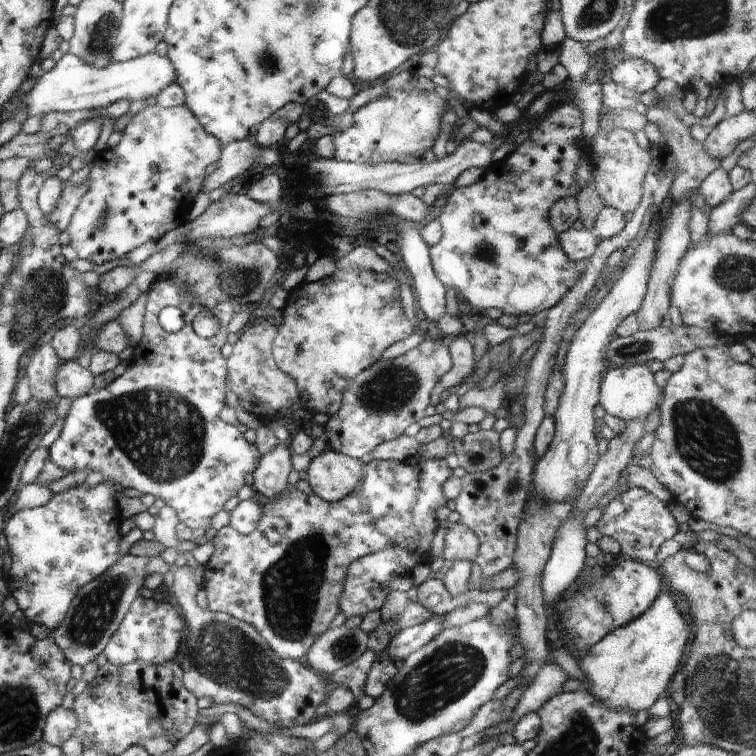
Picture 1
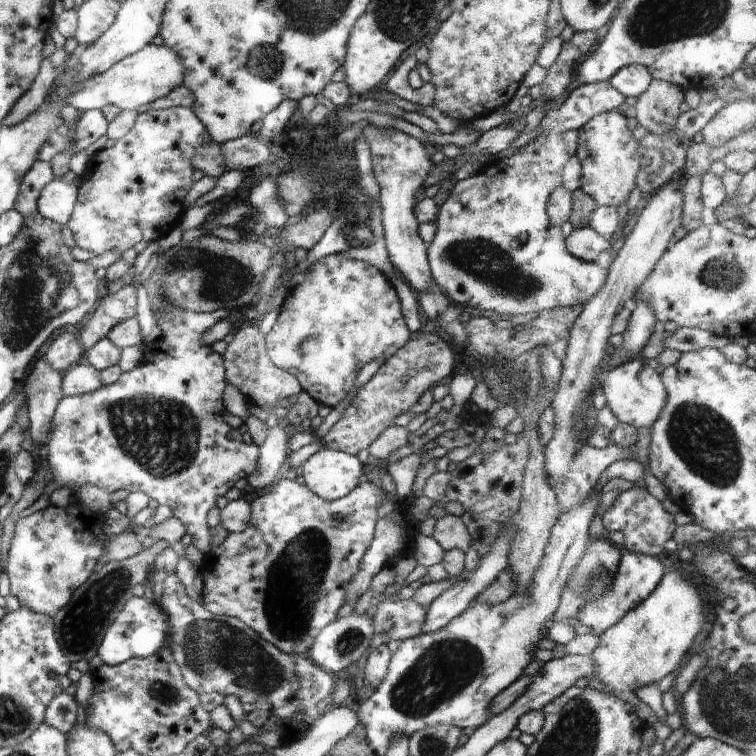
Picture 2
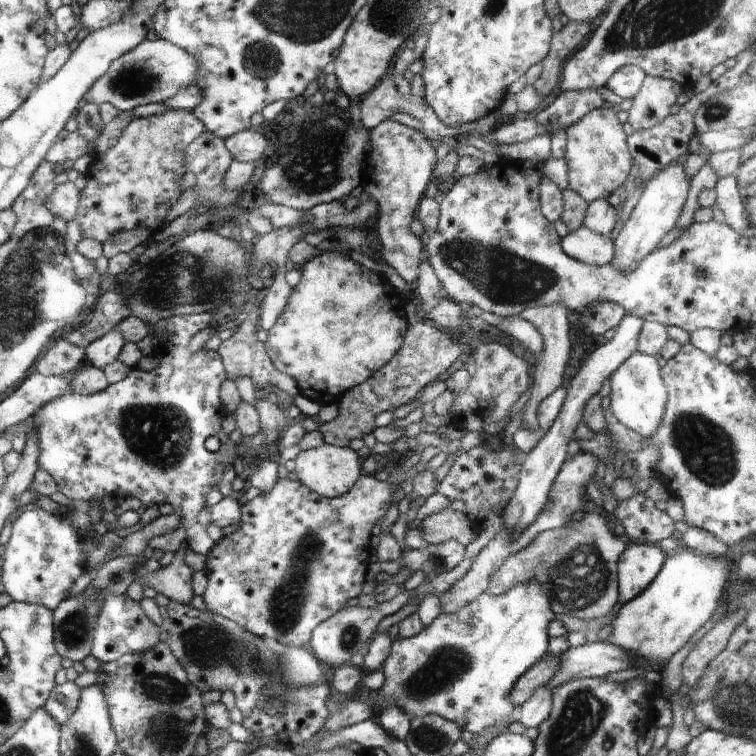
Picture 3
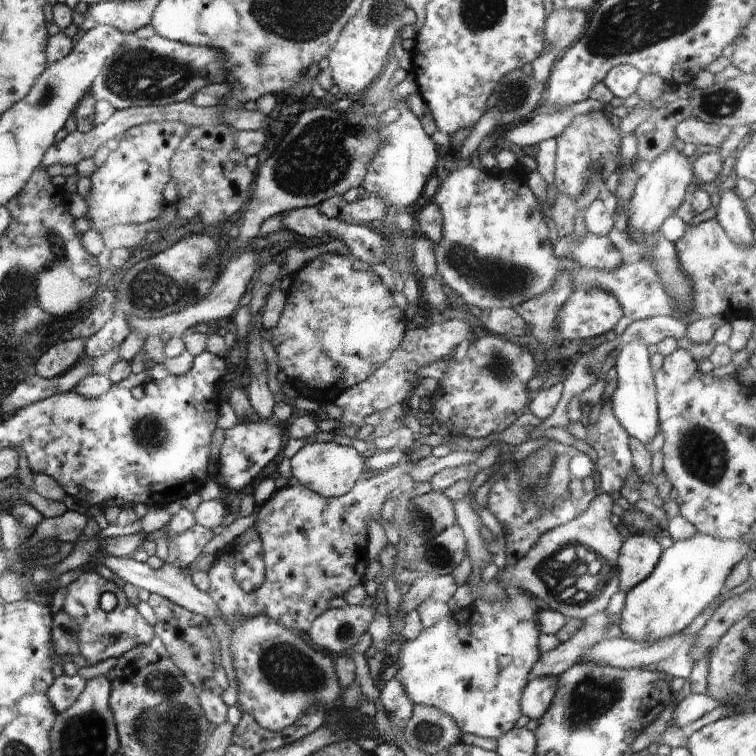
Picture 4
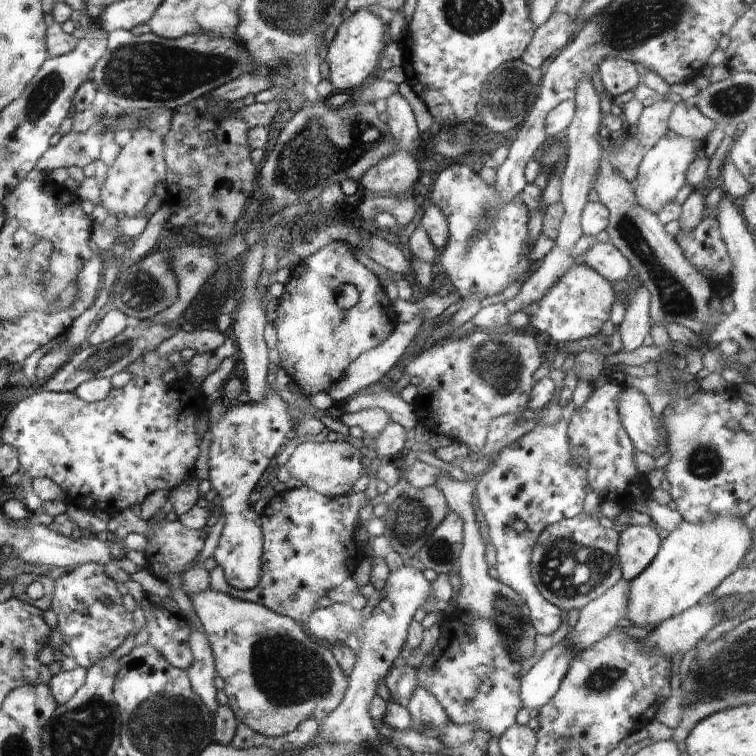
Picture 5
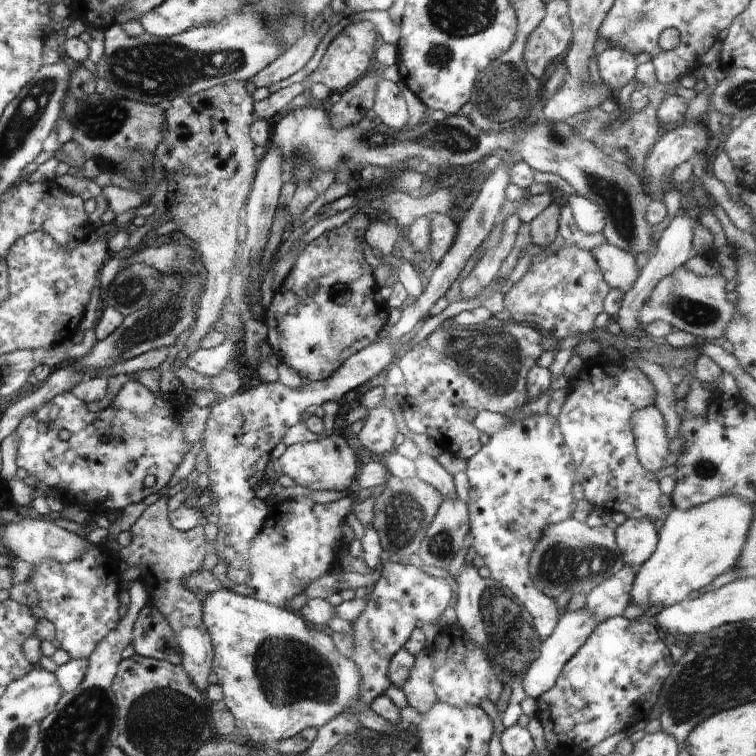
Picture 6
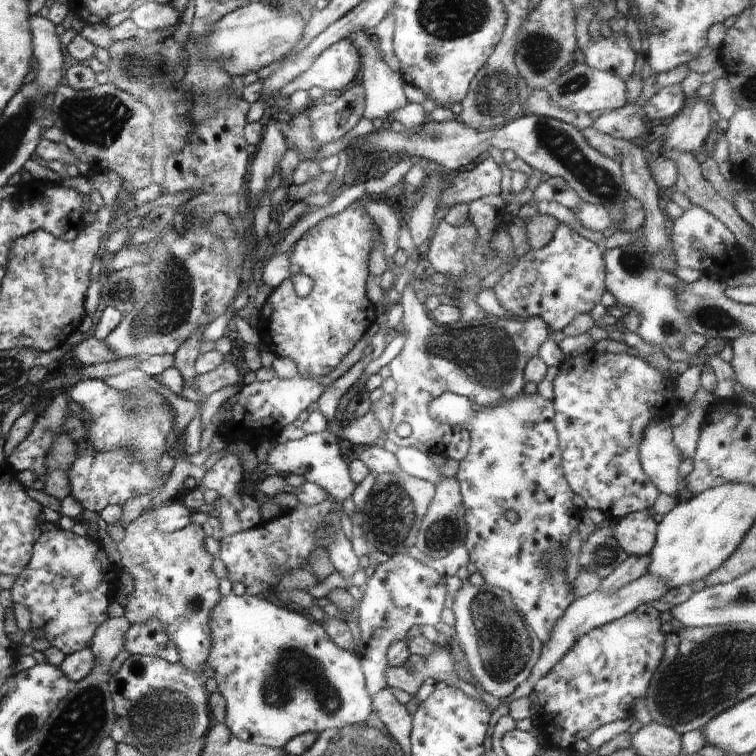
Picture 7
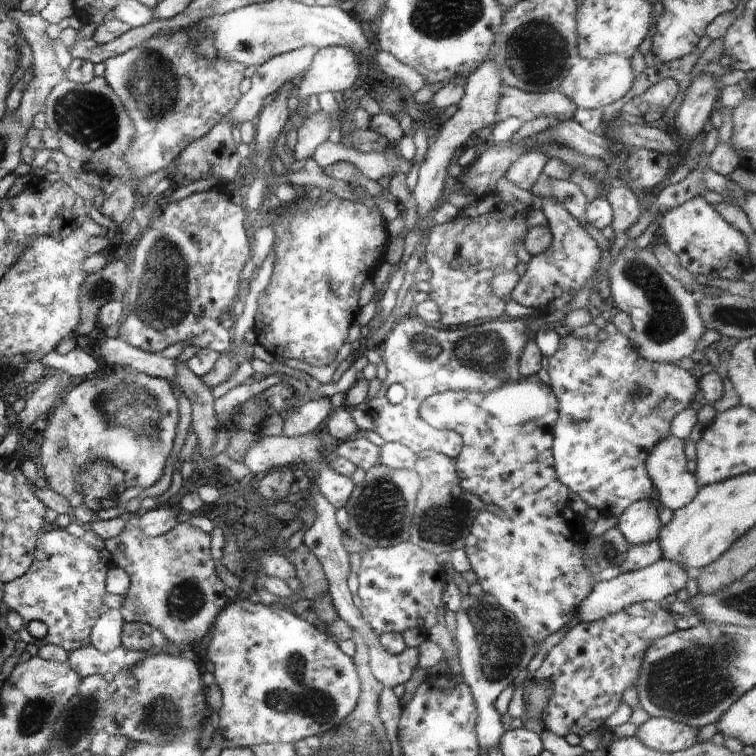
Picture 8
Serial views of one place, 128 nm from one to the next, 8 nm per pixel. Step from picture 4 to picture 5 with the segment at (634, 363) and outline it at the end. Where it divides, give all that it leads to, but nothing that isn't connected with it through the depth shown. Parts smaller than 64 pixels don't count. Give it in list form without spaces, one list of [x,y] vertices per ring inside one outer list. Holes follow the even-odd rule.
[[[641,284],[629,300],[624,320],[616,326],[625,351],[632,352],[643,346],[644,339],[650,332],[652,322],[649,314],[650,300],[651,292]],[[622,384],[622,394],[618,396],[620,422],[635,450],[652,456],[658,448],[659,436],[656,432],[657,422],[648,404],[640,390]]]

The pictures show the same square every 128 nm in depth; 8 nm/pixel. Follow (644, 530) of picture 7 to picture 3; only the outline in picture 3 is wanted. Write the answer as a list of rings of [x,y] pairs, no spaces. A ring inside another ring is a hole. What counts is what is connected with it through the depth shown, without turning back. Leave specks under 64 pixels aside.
[[[629,542],[617,564],[618,603],[628,604],[656,578],[666,553],[659,545]]]

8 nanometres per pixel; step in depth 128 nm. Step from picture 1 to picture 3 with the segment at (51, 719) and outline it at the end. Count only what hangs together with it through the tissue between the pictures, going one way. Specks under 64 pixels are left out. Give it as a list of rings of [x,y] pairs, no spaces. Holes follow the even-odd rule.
[[[74,681],[55,684],[48,700],[44,703],[44,710],[62,726],[62,723],[68,722],[68,718],[76,712],[80,690]]]

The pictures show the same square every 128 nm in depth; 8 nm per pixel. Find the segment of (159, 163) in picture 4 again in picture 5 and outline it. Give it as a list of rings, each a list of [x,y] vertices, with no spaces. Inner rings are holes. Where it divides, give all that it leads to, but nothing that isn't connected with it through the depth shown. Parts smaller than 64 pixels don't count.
[[[139,125],[132,138],[108,167],[107,177],[100,190],[100,205],[108,209],[110,216],[122,218],[140,218],[150,199],[156,195],[155,187],[167,180],[168,170],[164,160],[164,135]]]

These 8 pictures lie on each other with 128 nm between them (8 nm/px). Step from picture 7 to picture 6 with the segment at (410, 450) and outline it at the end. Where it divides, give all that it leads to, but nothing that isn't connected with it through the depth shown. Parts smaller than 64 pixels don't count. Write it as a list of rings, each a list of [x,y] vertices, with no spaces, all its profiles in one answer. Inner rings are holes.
[[[428,454],[428,456],[420,456],[420,458],[414,461],[416,465],[416,471],[420,480],[432,484],[438,492],[447,498],[448,500],[454,500],[458,498],[456,489],[454,488],[453,475],[451,475],[437,459],[434,454]]]

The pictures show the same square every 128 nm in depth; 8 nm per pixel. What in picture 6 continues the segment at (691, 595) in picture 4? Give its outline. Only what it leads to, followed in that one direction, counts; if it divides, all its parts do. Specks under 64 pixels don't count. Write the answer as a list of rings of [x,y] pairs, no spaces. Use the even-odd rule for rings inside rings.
[[[718,496],[706,504],[701,504],[684,512],[676,507],[664,517],[664,526],[658,532],[657,547],[652,556],[637,569],[631,590],[631,603],[649,610],[658,606],[668,608],[689,599],[692,592],[708,586],[726,570],[736,567],[738,556],[746,544],[748,531],[753,518],[753,504],[744,502],[738,496]]]

